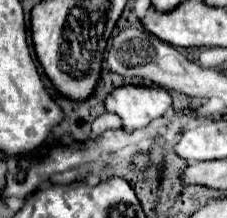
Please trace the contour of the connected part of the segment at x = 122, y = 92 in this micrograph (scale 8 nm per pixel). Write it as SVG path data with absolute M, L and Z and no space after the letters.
M123 86L109 94L105 108L123 120L125 132L145 128L171 108L171 96L159 86Z

